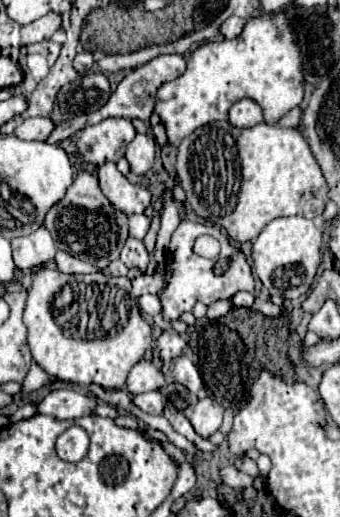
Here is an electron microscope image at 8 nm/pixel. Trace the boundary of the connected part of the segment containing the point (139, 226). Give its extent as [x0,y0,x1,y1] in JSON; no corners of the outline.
[128,214,150,240]

